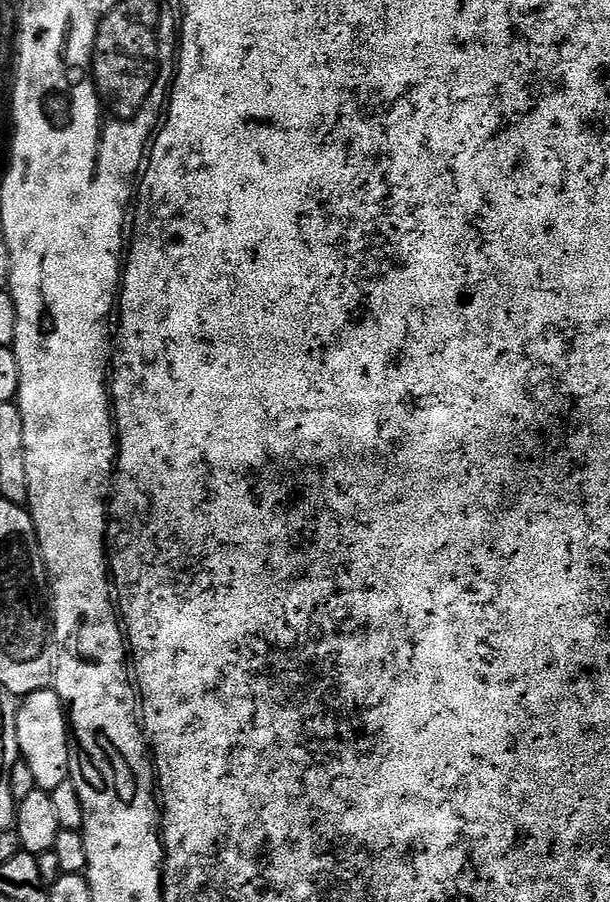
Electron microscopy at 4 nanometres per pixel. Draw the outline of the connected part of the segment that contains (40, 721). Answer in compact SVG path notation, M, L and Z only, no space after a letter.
M46 687L23 697L16 709L16 729L20 755L33 772L37 789L51 794L58 786L62 786L62 782L70 779L70 769L74 763L72 752L68 749L70 725L60 695L51 687Z

